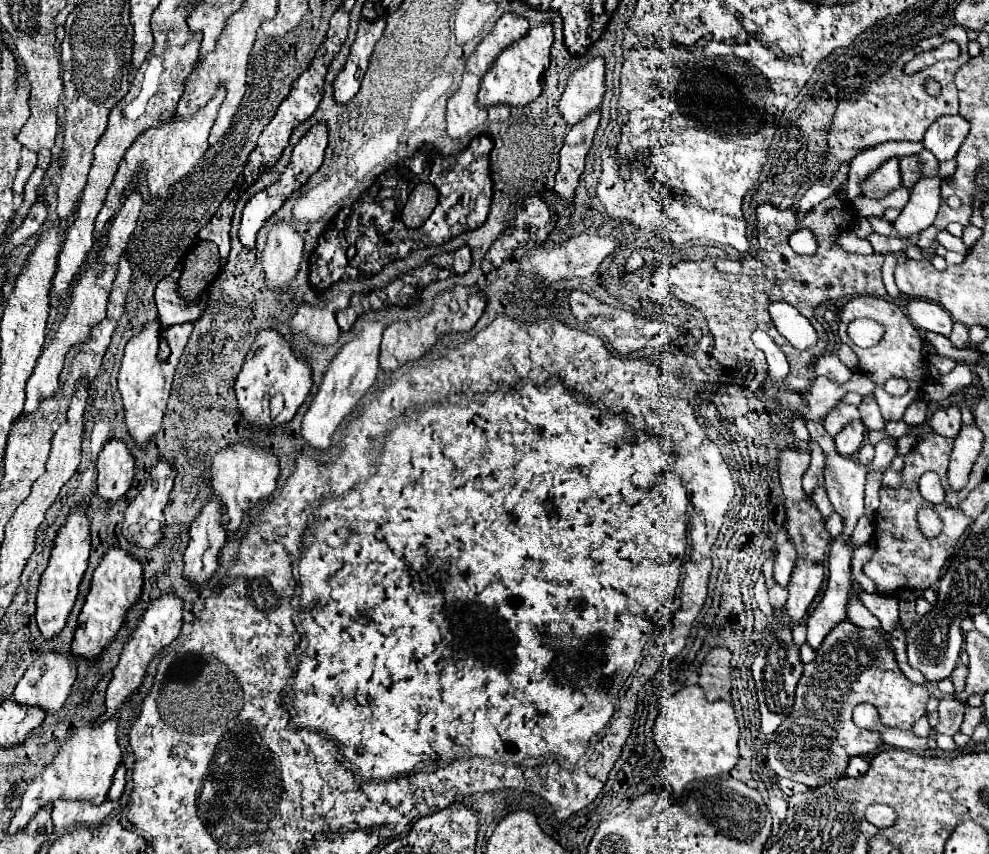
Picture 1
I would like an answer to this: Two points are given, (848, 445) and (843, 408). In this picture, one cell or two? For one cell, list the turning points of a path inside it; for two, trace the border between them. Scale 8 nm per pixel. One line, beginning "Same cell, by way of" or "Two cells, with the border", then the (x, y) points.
Two cells, with the border (834, 438), (846, 425), (848, 425), (848, 423), (851, 423), (855, 420), (861, 420)

